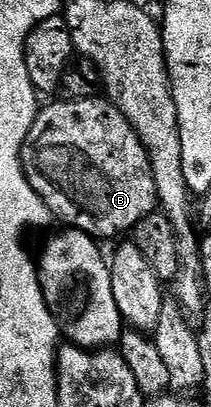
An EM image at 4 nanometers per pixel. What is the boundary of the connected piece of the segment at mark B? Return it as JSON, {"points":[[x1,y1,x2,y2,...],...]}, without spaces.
{"points":[[108,98,65,99,60,102,38,110,37,120,25,138,21,168,31,189,39,193,54,220,62,219,66,228,92,235,98,241,113,239,124,231,125,234,132,232,136,223,154,214,159,207,149,154,127,117,123,117,121,110]]}

